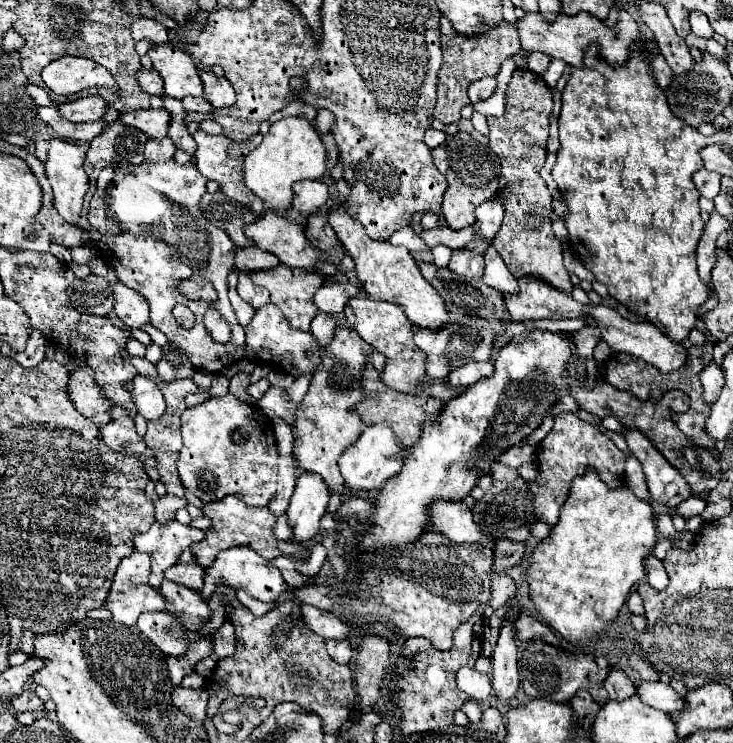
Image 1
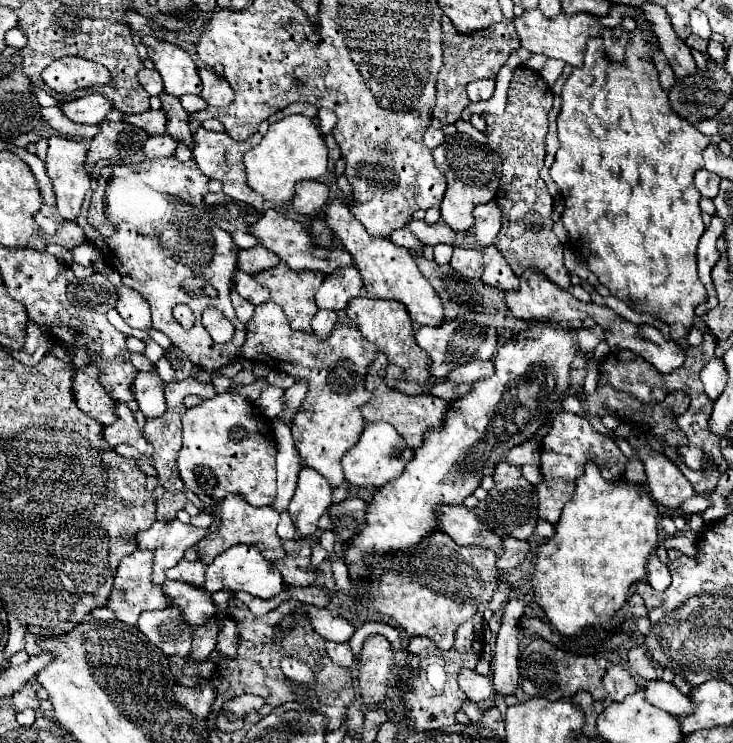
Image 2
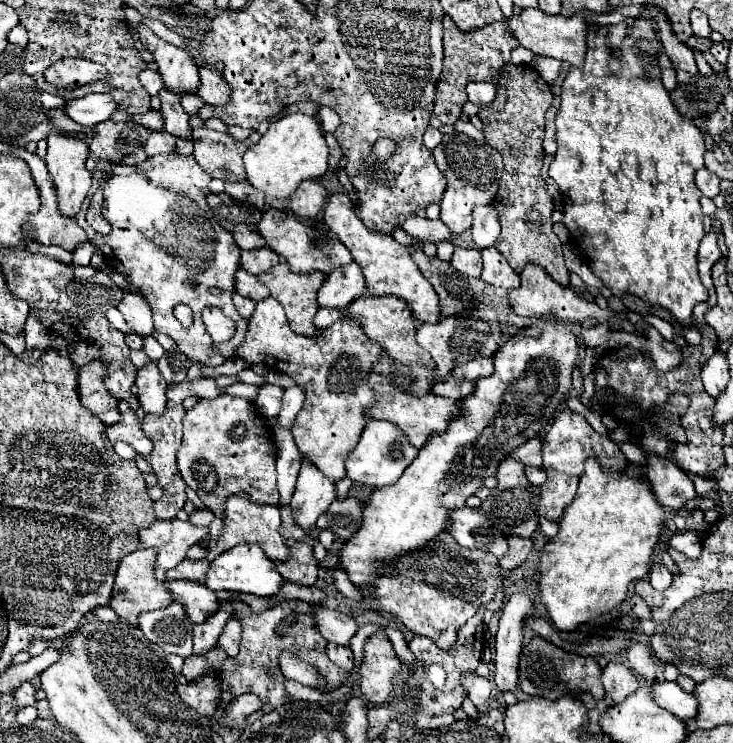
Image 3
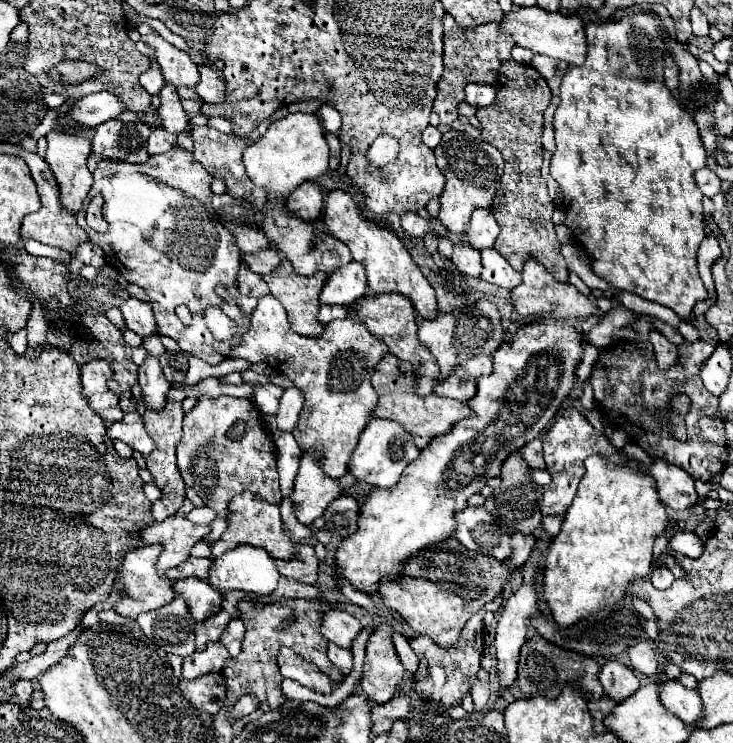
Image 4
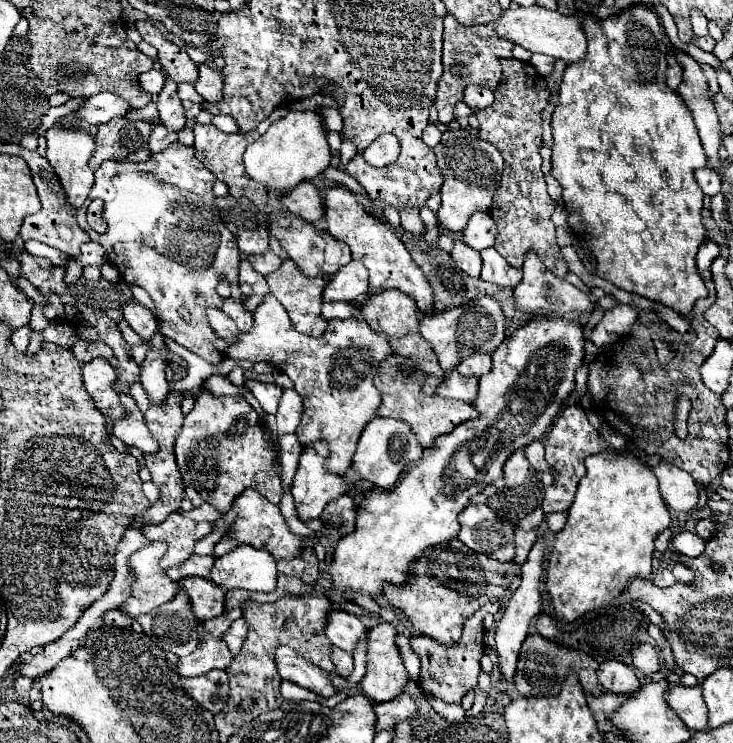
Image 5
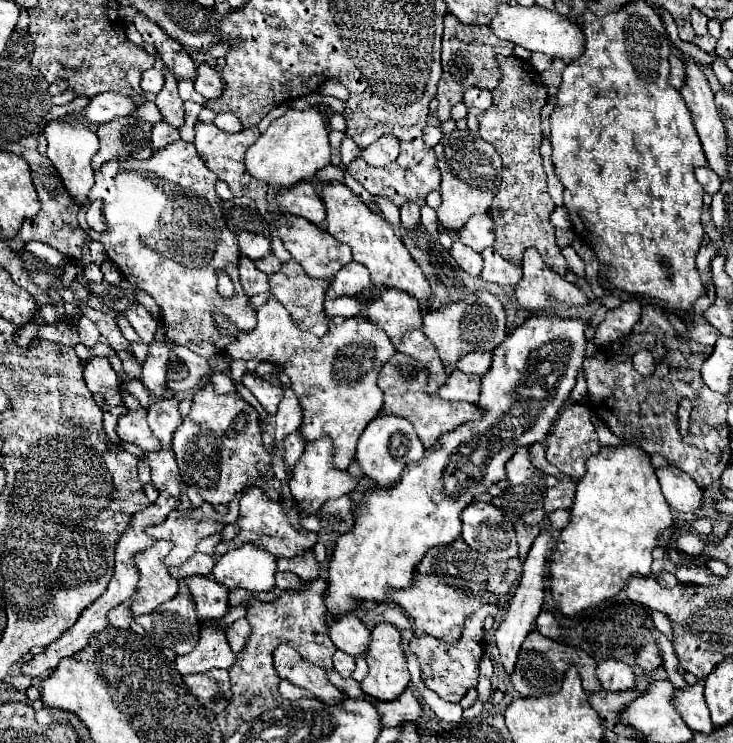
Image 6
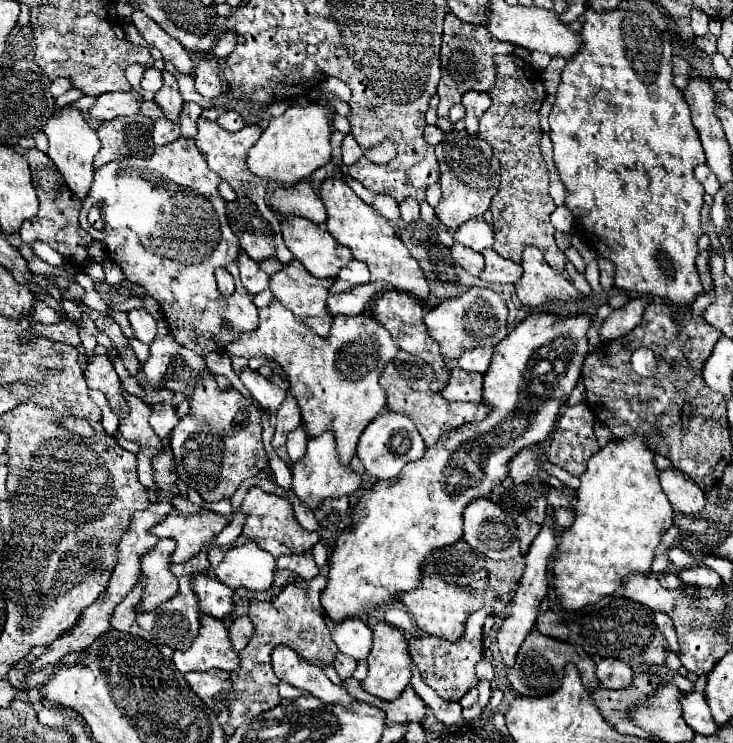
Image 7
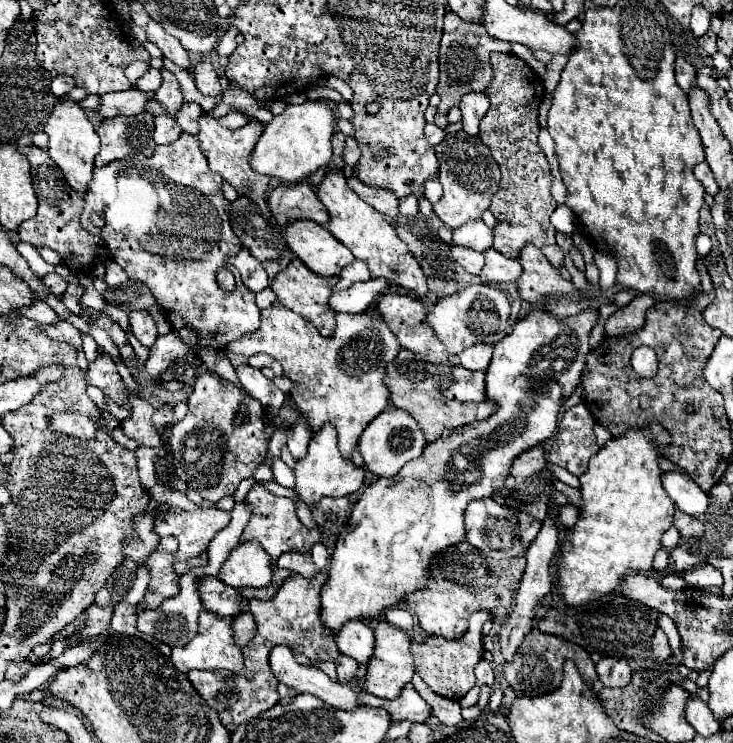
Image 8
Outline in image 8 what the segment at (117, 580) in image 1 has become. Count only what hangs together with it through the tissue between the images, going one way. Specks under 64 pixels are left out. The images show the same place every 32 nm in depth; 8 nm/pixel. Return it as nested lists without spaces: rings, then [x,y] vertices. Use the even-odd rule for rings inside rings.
[[[168,536],[160,540],[160,546],[146,558],[146,566],[152,572],[146,602],[148,608],[158,608],[166,598],[178,594],[180,590],[180,576],[174,572],[174,554],[178,550],[176,536]]]

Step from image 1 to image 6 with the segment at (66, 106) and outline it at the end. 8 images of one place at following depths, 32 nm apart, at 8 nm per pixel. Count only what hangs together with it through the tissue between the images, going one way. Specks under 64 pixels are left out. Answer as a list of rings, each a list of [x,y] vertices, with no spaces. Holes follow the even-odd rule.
[[[104,92],[92,98],[90,106],[84,110],[84,116],[94,124],[102,124],[118,116],[130,116],[136,112],[136,108],[138,104],[128,96],[122,96],[118,92]]]

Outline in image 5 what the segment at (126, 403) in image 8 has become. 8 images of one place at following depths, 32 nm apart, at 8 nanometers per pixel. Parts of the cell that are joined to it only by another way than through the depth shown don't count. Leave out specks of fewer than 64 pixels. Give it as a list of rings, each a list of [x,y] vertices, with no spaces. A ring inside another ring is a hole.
[[[94,358],[88,364],[82,366],[84,374],[84,386],[90,392],[96,408],[112,418],[124,416],[124,408],[120,404],[120,396],[114,390],[116,382],[116,372],[104,358]]]

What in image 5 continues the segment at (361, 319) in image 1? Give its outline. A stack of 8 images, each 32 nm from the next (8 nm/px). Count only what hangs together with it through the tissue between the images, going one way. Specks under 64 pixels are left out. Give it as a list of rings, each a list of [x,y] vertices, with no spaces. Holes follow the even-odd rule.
[[[382,290],[376,292],[372,296],[368,296],[360,308],[358,314],[362,320],[366,320],[372,328],[376,328],[378,332],[384,332],[388,342],[392,344],[392,350],[396,354],[402,354],[406,358],[412,358],[414,362],[418,362],[418,366],[426,372],[426,382],[424,382],[424,392],[428,396],[432,396],[436,392],[436,388],[440,386],[440,382],[444,382],[444,370],[440,368],[438,356],[432,350],[432,346],[420,336],[420,310],[416,306],[416,300],[412,300],[408,294],[400,292],[400,290]]]

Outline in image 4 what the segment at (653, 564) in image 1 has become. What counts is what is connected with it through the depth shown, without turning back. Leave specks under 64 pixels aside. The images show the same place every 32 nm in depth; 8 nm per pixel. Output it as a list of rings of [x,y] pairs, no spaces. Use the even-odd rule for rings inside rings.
[[[660,566],[660,568],[656,568],[656,570],[650,574],[650,582],[652,582],[656,588],[664,590],[664,588],[672,586],[674,576],[672,576],[672,572],[670,572],[666,566]]]

